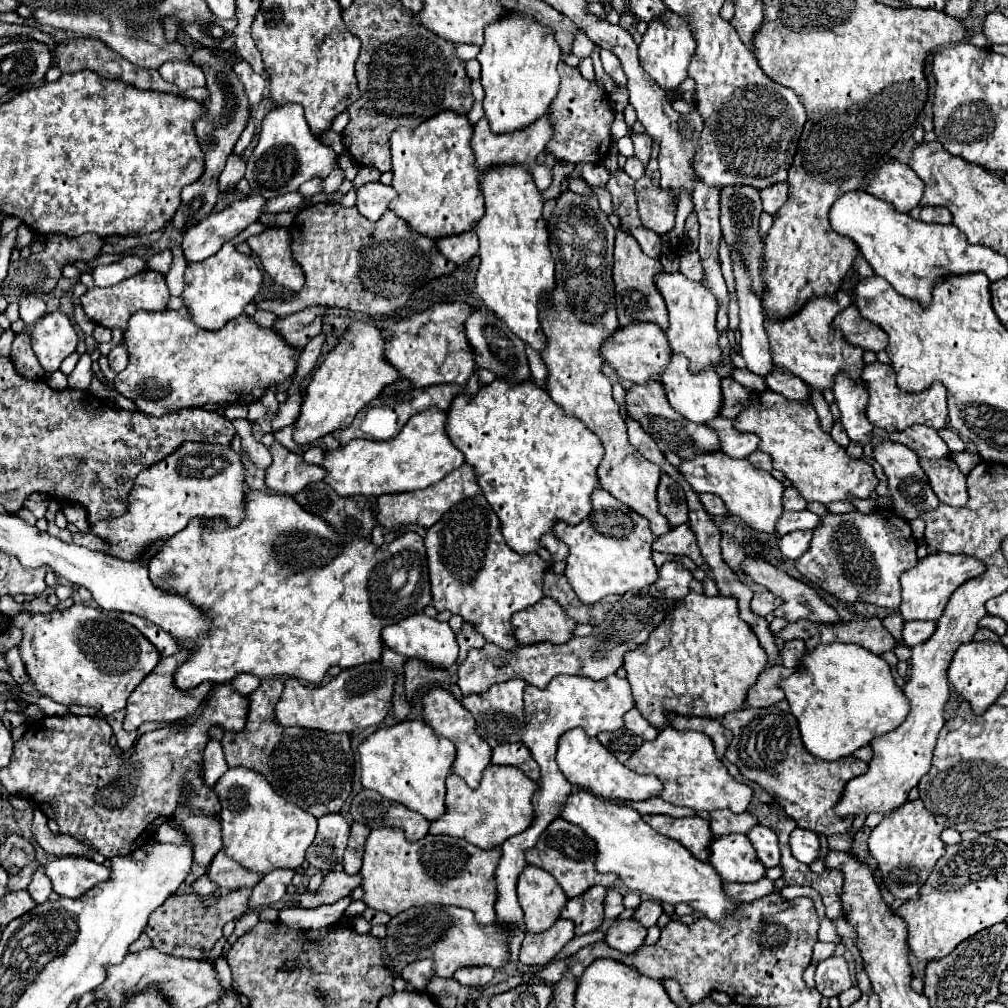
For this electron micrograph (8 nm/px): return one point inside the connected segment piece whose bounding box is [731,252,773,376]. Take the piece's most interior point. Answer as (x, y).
(754, 347)

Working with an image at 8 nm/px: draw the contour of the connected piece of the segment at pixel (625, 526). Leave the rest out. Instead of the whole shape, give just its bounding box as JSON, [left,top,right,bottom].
[553,490,659,604]

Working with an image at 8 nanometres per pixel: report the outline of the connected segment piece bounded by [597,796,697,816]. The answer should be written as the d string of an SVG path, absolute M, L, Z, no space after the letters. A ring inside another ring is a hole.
M597 796L601 800L607 800L611 804L617 804L617 806L631 806L633 810L637 810L641 816L645 814L669 814L669 816L695 816L697 812L691 810L691 808L679 808L679 806L673 806L669 802L665 802L663 798L651 798L651 800L643 800L643 802L625 802L625 800L609 800L609 798L603 798L603 796Z

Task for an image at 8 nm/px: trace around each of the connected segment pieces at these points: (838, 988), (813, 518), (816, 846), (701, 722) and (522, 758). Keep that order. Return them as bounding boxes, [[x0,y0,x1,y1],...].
[[815,956,851,996],[777,510,821,536],[789,828,821,864],[671,716,731,760],[493,742,539,780]]

